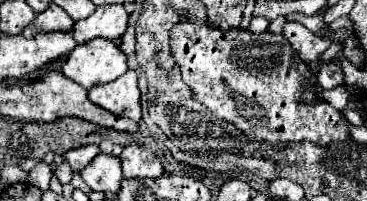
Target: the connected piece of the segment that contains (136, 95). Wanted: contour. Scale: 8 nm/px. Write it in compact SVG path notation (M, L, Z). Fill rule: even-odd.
M127 71L125 75L121 75L119 79L115 79L113 83L109 85L99 85L99 87L93 87L89 89L89 99L115 113L115 115L121 115L121 117L127 117L127 119L133 119L133 121L141 121L141 91L139 91L139 77L135 71Z

